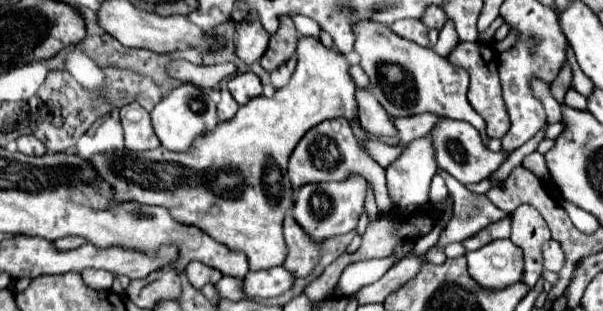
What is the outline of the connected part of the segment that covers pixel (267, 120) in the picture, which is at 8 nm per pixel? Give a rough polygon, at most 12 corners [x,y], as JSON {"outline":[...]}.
{"outline":[[303,36],[297,70],[187,152],[87,160],[113,202],[165,206],[251,270],[285,260],[287,160],[357,118],[349,62]]}

